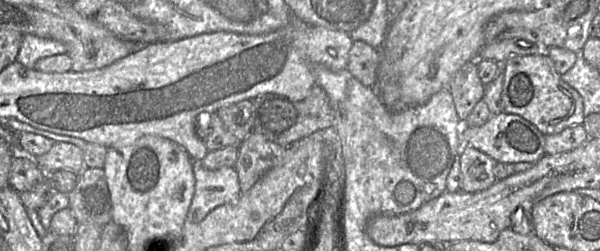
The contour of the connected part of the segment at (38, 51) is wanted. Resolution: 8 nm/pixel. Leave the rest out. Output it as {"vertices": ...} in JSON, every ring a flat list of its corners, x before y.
{"vertices":[[23,34,17,61,27,68,35,68,41,58,64,53,67,53,67,48,59,41]]}

